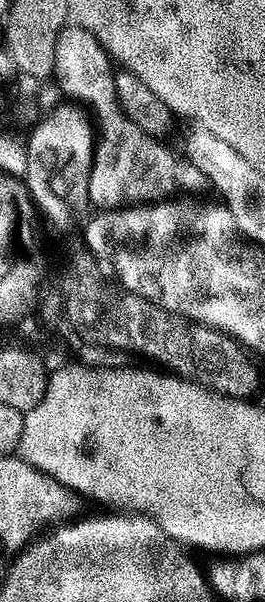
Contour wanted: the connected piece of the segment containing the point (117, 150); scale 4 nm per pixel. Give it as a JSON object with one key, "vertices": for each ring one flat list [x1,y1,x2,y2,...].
{"vertices":[[68,25,61,29,57,37,54,82,59,82,60,89,71,98,68,100,78,101,84,108,91,107,95,114,93,123,97,128,97,138,88,177,90,206,95,209,114,209,151,203,176,193,199,193,195,191,206,188,207,177,197,166,187,158,175,156,169,148,158,143,159,139,154,134,142,131,126,116,118,103,115,76,111,73,106,75,106,65,91,63,87,67,87,59,99,59,104,55,101,41,97,41,97,37,93,37,93,33,84,27]]}

